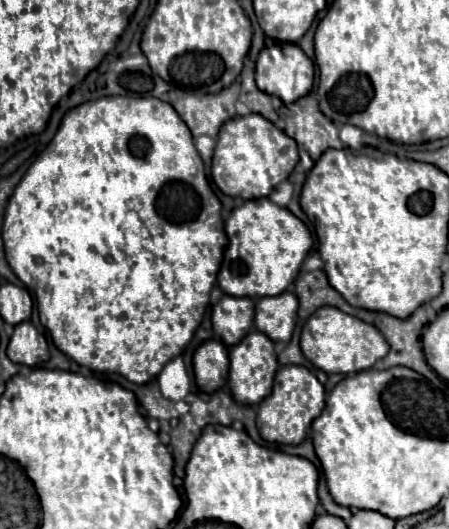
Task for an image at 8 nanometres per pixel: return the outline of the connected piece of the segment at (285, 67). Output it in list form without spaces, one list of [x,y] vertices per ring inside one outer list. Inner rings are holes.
[[[287,42],[267,44],[257,58],[257,70],[255,70],[257,88],[265,94],[281,98],[285,104],[291,104],[297,98],[305,96],[313,86],[313,76],[315,76],[313,62],[297,44],[287,44]]]

